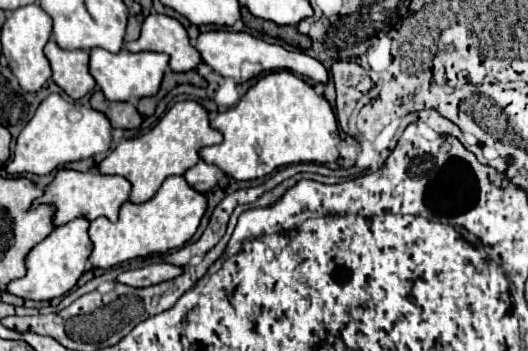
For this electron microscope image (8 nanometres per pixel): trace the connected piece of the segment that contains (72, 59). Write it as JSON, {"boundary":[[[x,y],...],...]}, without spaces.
{"boundary":[[[50,39],[44,47],[44,55],[52,65],[52,81],[72,99],[80,99],[86,93],[92,93],[96,87],[94,77],[88,71],[88,53],[86,51],[64,51]]]}

